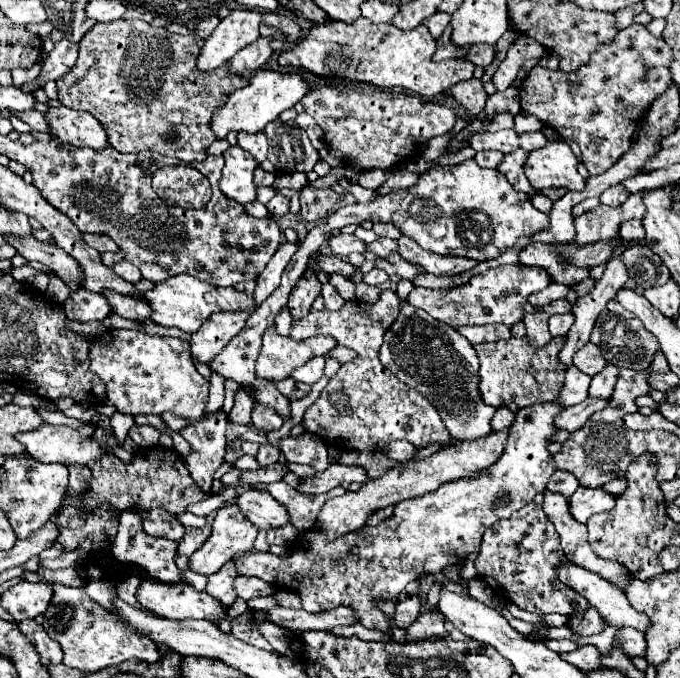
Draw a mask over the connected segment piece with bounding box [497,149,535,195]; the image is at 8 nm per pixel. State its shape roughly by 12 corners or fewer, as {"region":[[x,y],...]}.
{"region":[[529,151],[505,155],[497,169],[517,191],[533,195],[523,173]]}

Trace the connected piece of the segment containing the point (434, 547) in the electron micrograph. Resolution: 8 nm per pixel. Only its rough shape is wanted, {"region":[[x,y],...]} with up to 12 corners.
{"region":[[563,405],[517,411],[503,457],[401,501],[377,527],[299,533],[283,557],[239,553],[239,575],[355,609],[479,551],[557,471]]}

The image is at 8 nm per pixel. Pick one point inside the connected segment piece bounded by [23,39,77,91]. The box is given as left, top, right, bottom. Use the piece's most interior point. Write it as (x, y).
(60, 60)

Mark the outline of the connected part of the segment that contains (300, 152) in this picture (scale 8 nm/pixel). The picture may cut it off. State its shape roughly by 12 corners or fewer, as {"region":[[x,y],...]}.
{"region":[[271,121],[277,171],[313,171],[319,153],[295,123]]}

